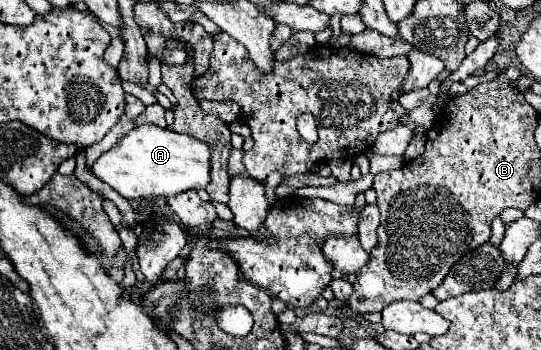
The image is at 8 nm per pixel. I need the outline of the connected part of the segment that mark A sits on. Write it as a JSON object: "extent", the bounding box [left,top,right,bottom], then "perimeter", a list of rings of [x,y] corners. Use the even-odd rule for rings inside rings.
{"extent":[92,123,212,199],"perimeter":[[[144,123],[134,127],[126,137],[122,137],[120,143],[100,155],[92,167],[92,173],[126,199],[174,197],[190,189],[208,187],[210,157],[212,149],[206,141]]]}

